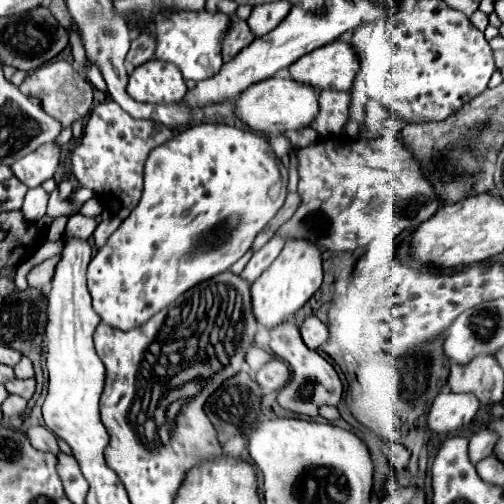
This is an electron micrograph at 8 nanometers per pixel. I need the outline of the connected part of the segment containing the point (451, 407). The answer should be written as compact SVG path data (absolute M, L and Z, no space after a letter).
M442 391L430 409L428 415L428 427L434 433L450 433L456 431L476 417L480 411L480 401L472 397L472 393L452 393L452 391Z

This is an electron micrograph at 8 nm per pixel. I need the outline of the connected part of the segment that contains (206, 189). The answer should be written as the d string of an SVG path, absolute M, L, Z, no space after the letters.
M200 123L200 125L192 125L186 131L174 135L172 141L166 141L164 145L156 147L148 155L146 169L144 169L144 193L142 193L140 203L130 213L130 217L120 225L120 229L116 229L116 233L108 239L108 243L102 249L98 249L98 253L90 261L88 291L92 295L92 309L98 313L100 323L106 323L106 325L118 327L118 329L132 329L136 325L142 325L152 315L156 315L160 309L164 309L172 301L176 301L190 287L198 285L200 281L206 281L206 279L214 277L218 273L228 271L252 247L252 241L256 239L256 233L260 233L260 229L264 229L264 225L268 225L268 221L280 211L282 205L284 205L284 201L282 201L280 163L272 155L272 147L268 145L268 137L262 137L258 133L244 131L244 129L238 129L238 127L232 127L232 125L224 125L224 123Z

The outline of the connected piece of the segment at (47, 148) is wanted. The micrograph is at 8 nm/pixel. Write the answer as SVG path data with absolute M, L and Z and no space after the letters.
M46 143L12 165L14 175L26 187L38 187L46 179L52 179L60 163L60 147L54 143Z

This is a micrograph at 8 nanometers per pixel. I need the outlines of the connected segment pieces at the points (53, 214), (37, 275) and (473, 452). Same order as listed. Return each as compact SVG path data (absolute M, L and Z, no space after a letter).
M56 187L56 189L49 195L46 214L52 219L62 215L69 218L77 212L78 209L73 203L70 203L68 200L60 199L58 187Z
M52 257L52 259L46 259L40 265L36 265L28 275L28 285L42 289L42 291L48 291L50 283L52 283L52 273L56 269L56 261L60 261L60 259Z
M482 427L480 431L476 431L470 437L470 461L476 465L480 459L492 455L496 441L498 441L498 435L492 429Z

